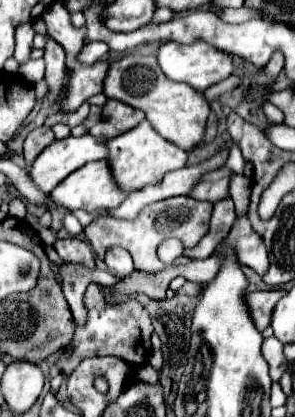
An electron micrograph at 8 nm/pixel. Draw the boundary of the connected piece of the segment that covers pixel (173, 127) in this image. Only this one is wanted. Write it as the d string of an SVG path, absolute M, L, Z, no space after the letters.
M128 54L112 62L110 72L104 80L104 94L108 98L116 98L128 106L142 110L148 122L154 124L154 128L162 132L166 140L180 146L182 150L192 150L204 140L206 120L210 114L210 106L204 94L194 92L194 88L186 84L178 84L168 76L162 76L162 70L158 68L158 62L154 56Z

